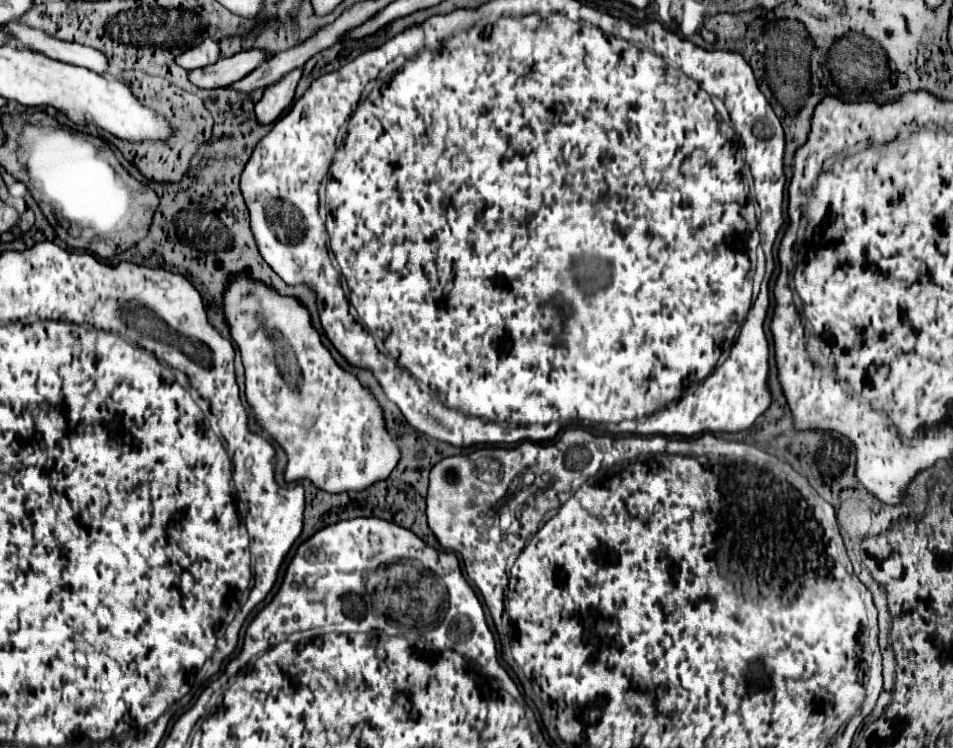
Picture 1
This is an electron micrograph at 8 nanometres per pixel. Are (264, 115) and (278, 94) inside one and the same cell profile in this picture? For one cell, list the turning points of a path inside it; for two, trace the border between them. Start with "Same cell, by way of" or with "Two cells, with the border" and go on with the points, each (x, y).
Same cell, by way of (276, 106)

